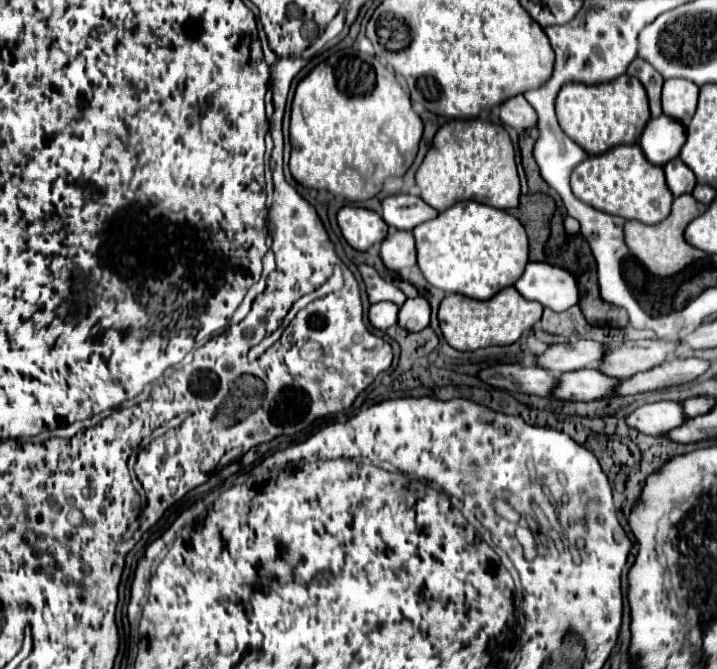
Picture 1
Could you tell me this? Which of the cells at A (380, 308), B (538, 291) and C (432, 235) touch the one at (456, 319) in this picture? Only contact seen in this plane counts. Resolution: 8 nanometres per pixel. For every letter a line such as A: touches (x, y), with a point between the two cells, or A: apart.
A: apart
B: touches (527, 298)
C: touches (476, 298)

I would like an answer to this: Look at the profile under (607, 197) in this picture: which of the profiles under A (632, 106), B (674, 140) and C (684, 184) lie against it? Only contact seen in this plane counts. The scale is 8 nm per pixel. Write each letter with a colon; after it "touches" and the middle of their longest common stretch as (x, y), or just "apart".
A: touches (611, 147)
B: touches (647, 158)
C: touches (666, 183)

